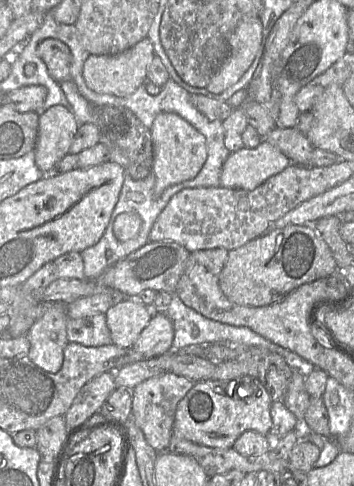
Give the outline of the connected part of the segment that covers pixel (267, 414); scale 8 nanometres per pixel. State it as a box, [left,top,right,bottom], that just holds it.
[173,376,272,448]

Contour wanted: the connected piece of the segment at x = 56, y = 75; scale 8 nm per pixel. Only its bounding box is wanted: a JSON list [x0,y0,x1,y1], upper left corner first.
[37,38,72,84]

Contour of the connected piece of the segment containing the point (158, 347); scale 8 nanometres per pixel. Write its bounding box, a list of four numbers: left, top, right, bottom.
[131,312,173,360]

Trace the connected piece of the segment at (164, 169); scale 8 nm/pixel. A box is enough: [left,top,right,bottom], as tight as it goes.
[150,112,207,198]

